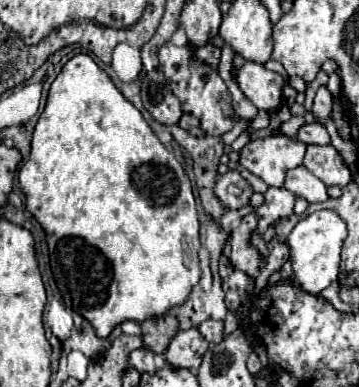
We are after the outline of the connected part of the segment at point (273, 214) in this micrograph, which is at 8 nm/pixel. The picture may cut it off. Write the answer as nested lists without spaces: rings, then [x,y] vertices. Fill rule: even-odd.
[[[269,187],[265,193],[265,203],[257,209],[259,215],[259,229],[261,233],[275,223],[277,219],[289,217],[293,213],[293,205],[295,205],[295,195],[287,189],[279,189],[279,187]]]

